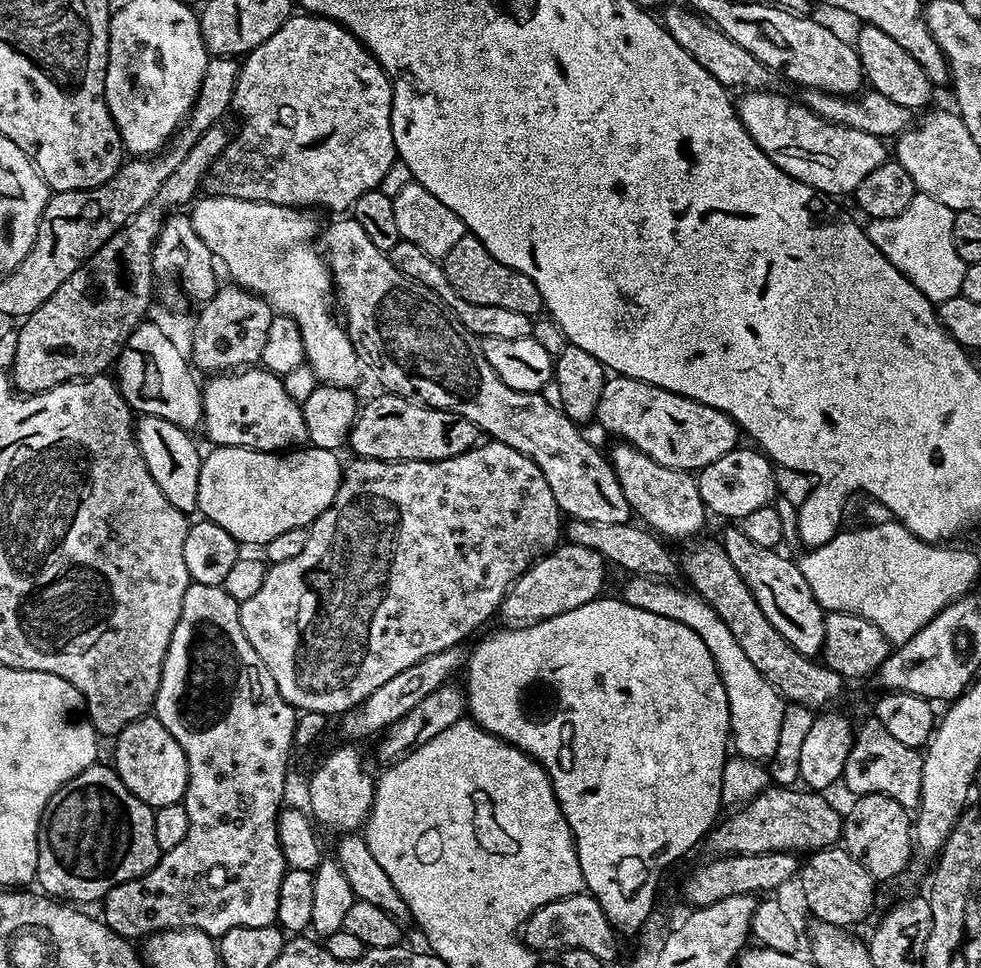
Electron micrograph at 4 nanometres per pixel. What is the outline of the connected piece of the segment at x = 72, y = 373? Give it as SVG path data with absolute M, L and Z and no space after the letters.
M218 122L210 126L210 130L206 130L206 134L198 138L198 142L194 142L190 154L182 158L182 163L172 171L170 178L162 182L156 197L142 211L134 214L132 221L118 229L81 268L74 270L74 274L70 274L38 310L21 321L17 329L17 355L10 369L13 387L18 392L32 395L71 380L103 375L116 362L132 331L147 317L146 312L152 302L156 280L152 269L152 245L169 215L183 209L183 204L191 205L197 199L201 191L199 188L205 183L212 164L223 154L226 146L232 143L234 136L231 131L228 133L226 125L227 123Z

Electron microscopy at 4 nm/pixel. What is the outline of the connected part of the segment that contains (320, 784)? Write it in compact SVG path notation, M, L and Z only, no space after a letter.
M359 747L336 748L316 769L308 780L308 804L310 816L317 825L329 824L336 834L352 834L367 821L376 793L374 776L364 769Z

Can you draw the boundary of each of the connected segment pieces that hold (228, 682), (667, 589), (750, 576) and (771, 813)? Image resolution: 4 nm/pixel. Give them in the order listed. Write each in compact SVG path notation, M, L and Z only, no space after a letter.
M241 555L236 559L234 566L230 566L230 571L226 574L222 586L189 583L186 598L182 598L182 614L178 618L178 626L174 626L174 634L170 638L170 646L166 650L160 685L156 691L154 715L162 722L162 726L166 726L166 730L170 730L170 734L174 734L178 746L182 746L182 750L186 754L188 781L182 803L187 817L190 818L190 830L186 830L186 838L182 838L182 842L178 842L178 846L174 846L174 850L161 855L159 862L146 875L122 882L104 895L102 920L110 930L117 932L122 937L135 938L134 936L139 936L139 938L145 938L153 932L172 928L196 928L199 931L204 931L210 937L219 938L225 936L230 930L242 926L276 924L278 886L286 871L286 863L279 846L276 826L277 817L285 803L283 801L284 779L288 776L288 751L293 750L295 745L294 732L298 712L290 702L286 702L286 698L282 698L282 694L278 694L278 686L274 686L274 678L270 678L270 670L266 670L262 658L258 658L258 650L254 650L254 646L250 646L250 638L246 638L246 634L242 630L238 602L251 598L262 587L266 571L265 561L259 555L256 556Z
M633 575L628 579L630 580L625 582L622 592L622 598L627 604L638 606L638 610L650 610L650 614L662 614L662 618L674 618L674 622L690 626L690 630L694 630L694 634L702 638L726 688L731 718L730 740L735 753L754 761L769 761L778 748L779 731L782 728L786 707L782 695L772 684L766 682L764 675L743 653L742 646L735 641L730 628L703 598L691 590L683 592L682 589L675 588L667 579L642 575Z
M728 526L722 535L722 543L726 550L726 558L734 562L734 570L746 582L750 594L754 594L754 602L758 602L762 614L770 618L770 626L786 638L798 654L819 657L824 650L824 618L825 611L820 603L814 598L814 590L810 590L810 582L802 578L802 570L795 559L787 560L782 551L776 548L758 546L755 542L750 542L740 526Z
M769 786L752 800L740 804L733 816L725 815L709 831L706 844L716 854L811 854L818 848L833 847L842 836L842 812L824 796L827 795L796 786Z

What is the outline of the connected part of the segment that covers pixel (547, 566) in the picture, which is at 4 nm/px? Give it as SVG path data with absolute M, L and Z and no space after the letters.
M569 542L561 543L541 555L515 580L500 603L499 619L504 619L501 621L505 625L525 628L528 624L566 614L566 610L586 606L586 602L597 599L603 593L600 591L604 588L604 566L606 559L600 552Z

